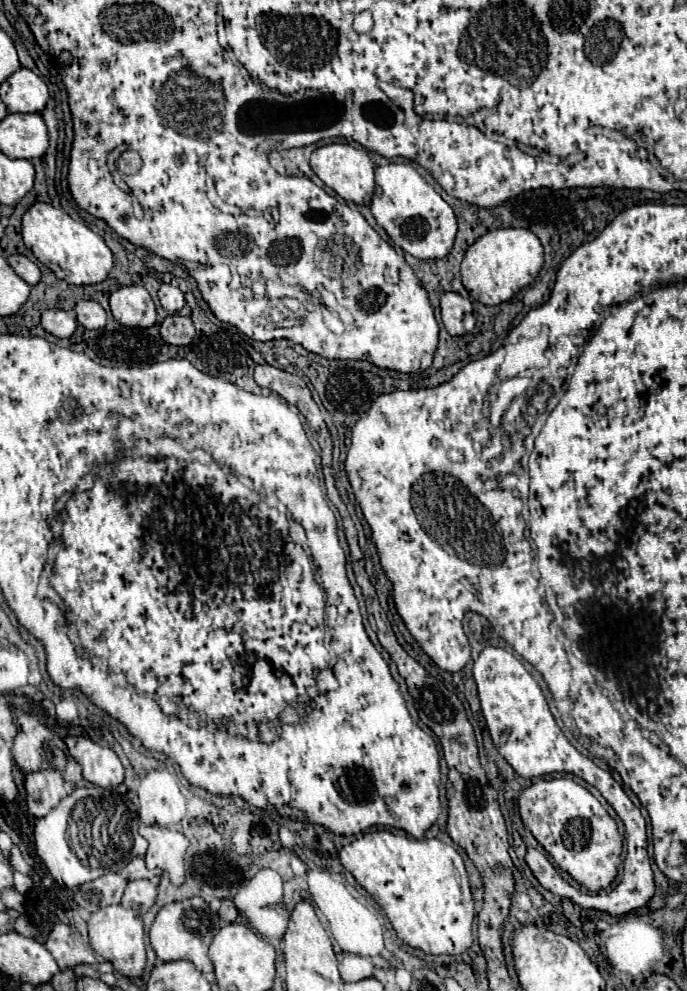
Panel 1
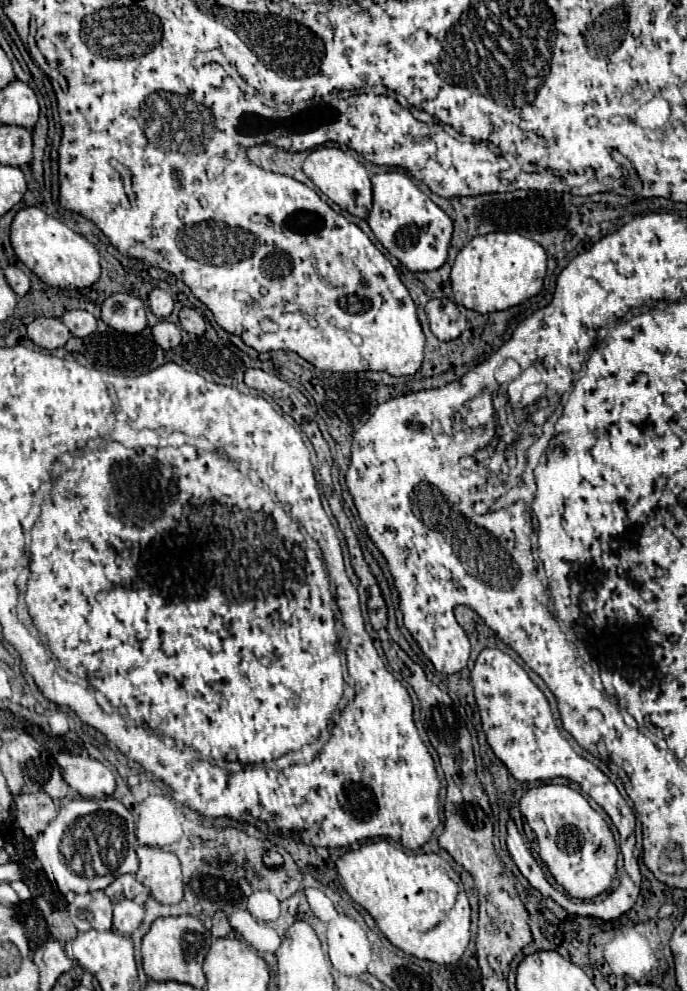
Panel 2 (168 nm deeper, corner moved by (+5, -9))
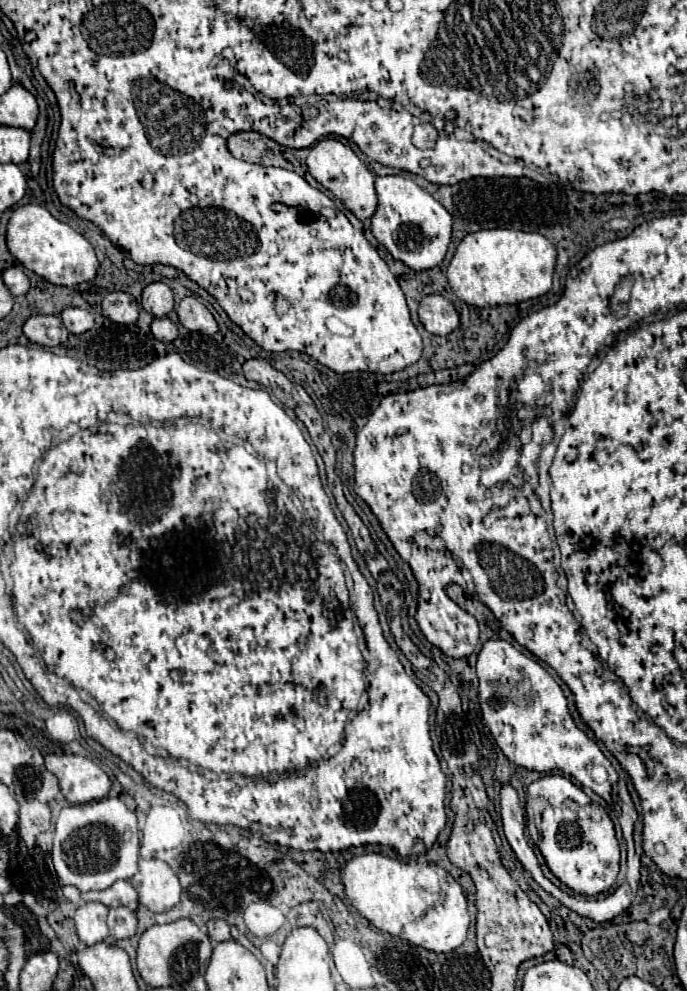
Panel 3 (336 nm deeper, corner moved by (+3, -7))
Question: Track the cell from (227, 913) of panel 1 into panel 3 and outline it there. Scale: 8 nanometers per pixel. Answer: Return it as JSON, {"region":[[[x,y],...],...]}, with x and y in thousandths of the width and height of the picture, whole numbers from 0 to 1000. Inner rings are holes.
{"region":[[[304,928],[301,930],[301,942],[310,951],[328,951],[336,949],[336,940],[333,940],[333,932],[328,928]]]}

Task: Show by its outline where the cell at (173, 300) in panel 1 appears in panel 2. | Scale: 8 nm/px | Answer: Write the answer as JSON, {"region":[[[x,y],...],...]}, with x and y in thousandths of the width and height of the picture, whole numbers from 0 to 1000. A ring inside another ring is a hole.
{"region":[[[226,291],[226,293],[220,293],[220,297],[217,297],[217,309],[220,309],[223,317],[226,317],[231,323],[237,323],[237,321],[243,321],[243,319],[249,317],[249,313],[252,313],[252,299],[243,297],[243,295],[234,293],[234,291]]]}

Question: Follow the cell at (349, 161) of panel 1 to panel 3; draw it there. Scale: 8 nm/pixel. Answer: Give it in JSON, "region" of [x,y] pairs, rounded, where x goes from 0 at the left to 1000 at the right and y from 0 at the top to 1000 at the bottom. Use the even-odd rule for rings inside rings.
{"region":[[[473,139],[453,149],[447,157],[447,168],[453,178],[461,184],[467,184],[491,202],[496,202],[525,224],[537,222],[546,216],[549,212],[549,196],[543,188],[546,178],[537,174],[537,170],[520,159],[520,155],[508,147],[496,145],[488,139]]]}

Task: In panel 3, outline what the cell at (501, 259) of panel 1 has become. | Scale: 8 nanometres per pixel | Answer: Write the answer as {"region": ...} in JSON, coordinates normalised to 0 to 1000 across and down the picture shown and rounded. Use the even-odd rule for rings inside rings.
{"region":[[[744,230],[697,232],[668,244],[651,270],[651,283],[659,297],[677,307],[718,311],[796,297],[805,289],[808,264],[811,252],[790,236]]]}

